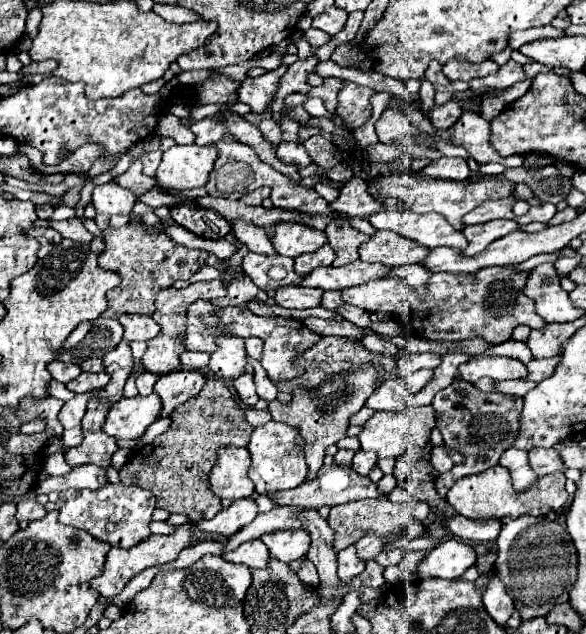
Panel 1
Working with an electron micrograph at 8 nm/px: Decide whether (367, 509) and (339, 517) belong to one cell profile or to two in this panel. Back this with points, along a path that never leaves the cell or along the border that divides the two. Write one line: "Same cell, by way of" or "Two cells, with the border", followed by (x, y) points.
Same cell, by way of (343, 512)

